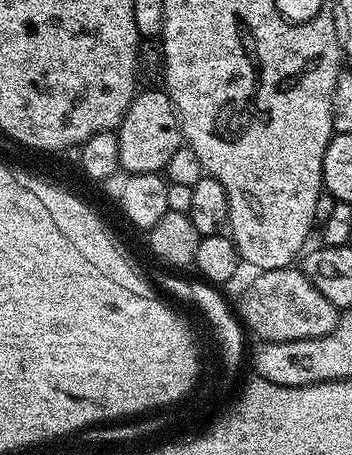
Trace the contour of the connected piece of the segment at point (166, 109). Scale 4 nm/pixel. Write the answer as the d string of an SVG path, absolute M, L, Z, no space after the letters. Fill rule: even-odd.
M141 90L136 93L125 117L115 129L117 133L117 163L125 174L160 173L171 162L175 150L183 146L181 121L164 90Z

